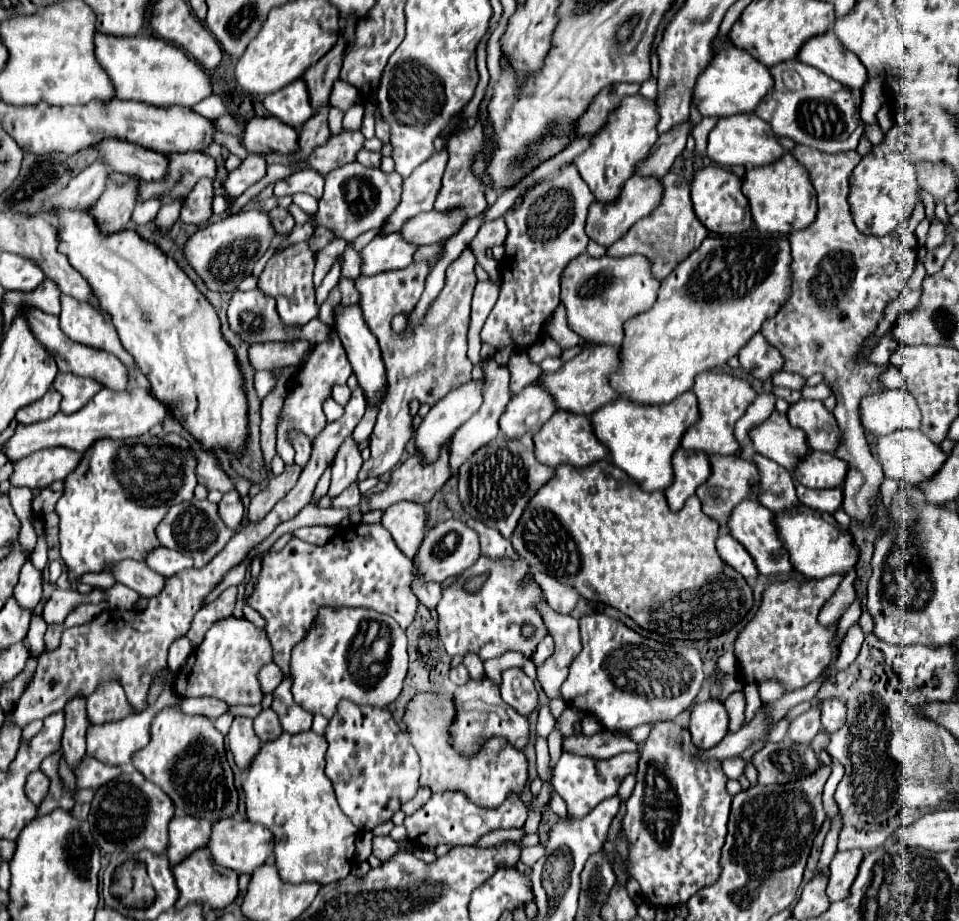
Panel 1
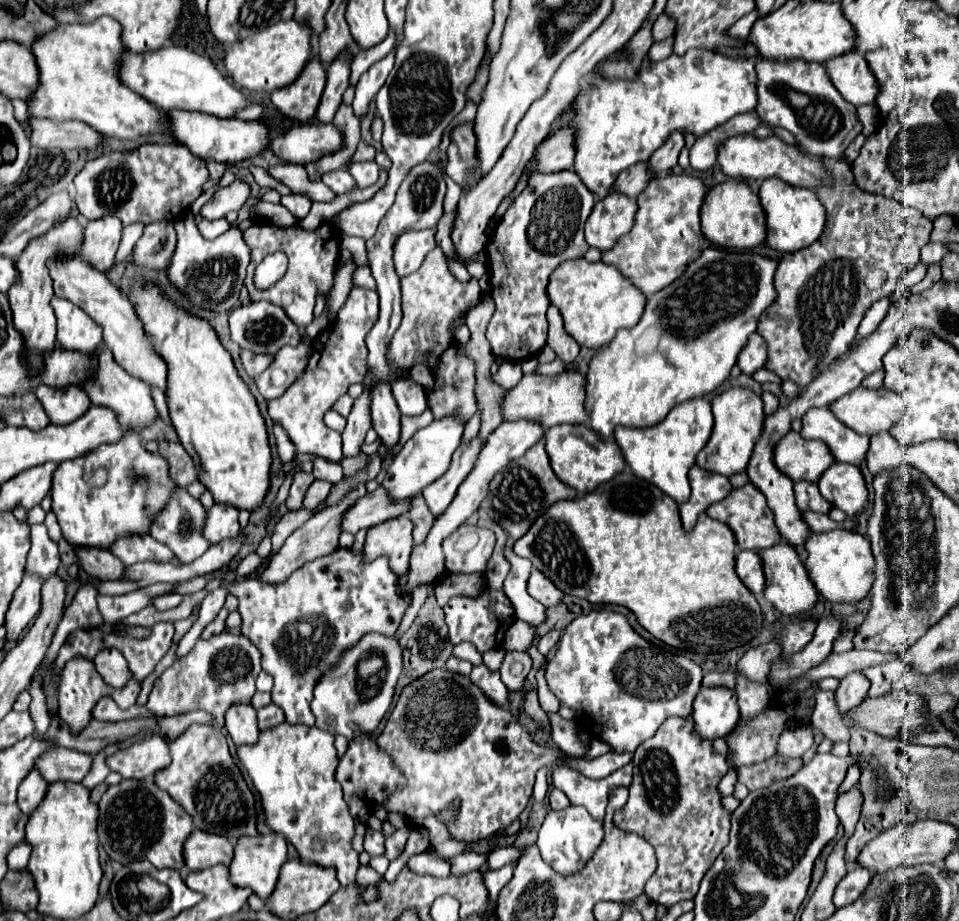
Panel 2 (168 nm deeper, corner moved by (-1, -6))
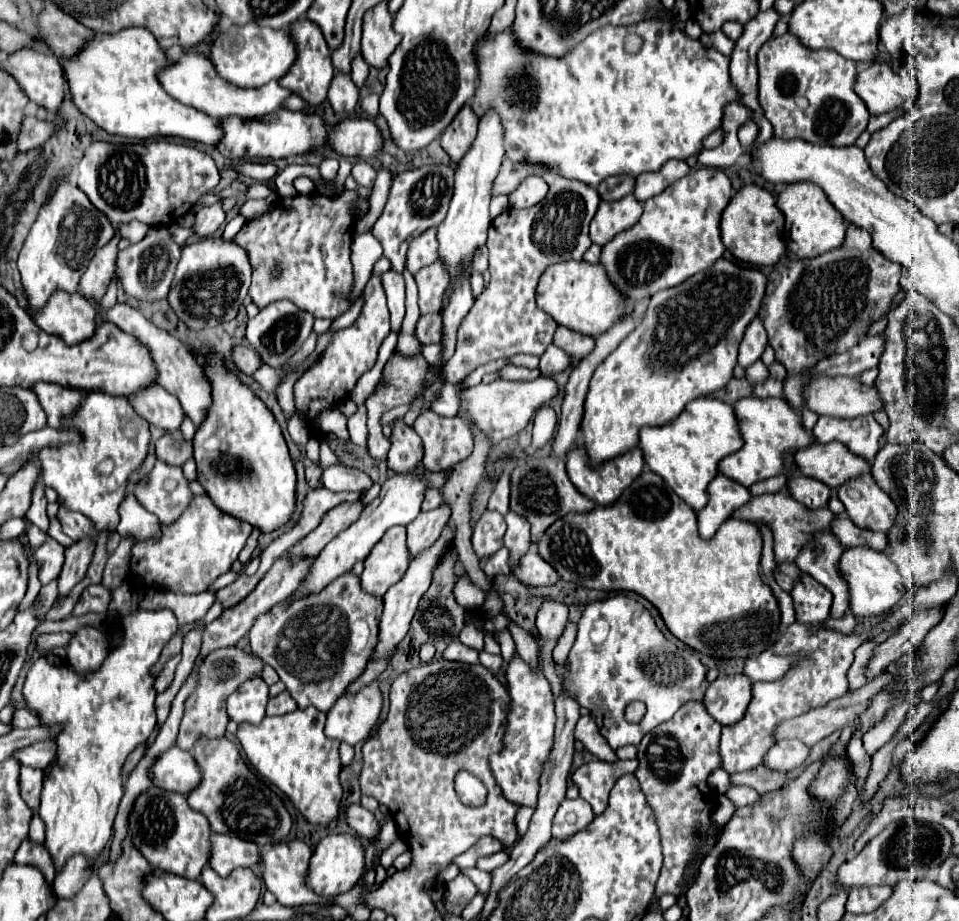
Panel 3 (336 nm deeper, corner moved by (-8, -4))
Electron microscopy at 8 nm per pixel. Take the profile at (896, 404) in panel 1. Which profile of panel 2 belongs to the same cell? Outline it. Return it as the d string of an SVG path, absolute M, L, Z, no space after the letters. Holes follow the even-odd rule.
M859 386L829 404L829 410L855 432L873 436L891 430L891 426L905 414L907 404L897 392L887 392L887 388L869 390Z

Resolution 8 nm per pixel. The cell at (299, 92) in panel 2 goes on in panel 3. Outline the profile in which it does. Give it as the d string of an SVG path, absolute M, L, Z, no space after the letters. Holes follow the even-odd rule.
M300 18L292 26L290 34L296 40L296 46L298 46L298 58L296 58L294 66L290 68L290 72L284 78L280 78L280 86L288 88L292 94L296 94L302 100L306 100L308 106L316 108L316 106L320 106L326 100L330 82L334 78L334 68L332 68L332 62L330 62L330 50L326 46L326 40L324 40L322 32L318 30L318 26L308 22L306 18Z

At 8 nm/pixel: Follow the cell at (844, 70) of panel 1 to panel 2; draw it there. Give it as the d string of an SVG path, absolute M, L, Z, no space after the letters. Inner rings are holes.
M847 52L843 56L837 56L827 62L827 70L831 82L847 102L855 106L875 104L881 88L863 54Z

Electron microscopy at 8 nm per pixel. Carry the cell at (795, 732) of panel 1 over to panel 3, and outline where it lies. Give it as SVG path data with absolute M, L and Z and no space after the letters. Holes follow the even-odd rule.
M796 738L778 740L764 756L764 766L772 768L772 770L790 772L806 762L808 752L810 752L810 746L802 746L802 742L798 742Z

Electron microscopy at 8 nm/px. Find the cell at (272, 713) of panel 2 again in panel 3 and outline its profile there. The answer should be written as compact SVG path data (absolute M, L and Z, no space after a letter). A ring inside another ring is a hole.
M284 690L282 694L278 694L276 698L270 698L268 700L268 708L266 708L266 714L268 716L282 716L282 714L288 714L288 712L294 712L298 706L296 702L290 698L290 694Z

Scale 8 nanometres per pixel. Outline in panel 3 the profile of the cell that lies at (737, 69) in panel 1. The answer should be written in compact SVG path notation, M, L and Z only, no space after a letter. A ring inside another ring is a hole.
M650 20L650 22L638 22L634 26L602 26L602 30L596 30L594 34L590 34L580 46L576 46L574 50L570 50L570 54L566 54L564 58L548 58L548 56L538 56L538 54L528 54L524 50L518 50L516 42L510 36L510 30L504 34L496 34L492 40L482 40L482 44L478 46L478 70L480 70L480 84L476 88L474 100L472 104L476 104L474 112L478 116L484 114L484 110L488 106L494 106L496 112L502 116L502 124L506 128L506 156L512 162L542 162L548 168L558 166L560 174L564 178L572 178L572 180L582 180L590 186L598 186L606 176L614 176L614 174L630 174L630 176L640 176L642 172L654 172L660 170L660 166L670 160L670 158L688 158L688 156L696 156L702 150L702 140L706 136L710 136L712 132L716 132L722 126L722 118L724 118L724 108L730 102L738 102L738 90L730 80L730 72L728 72L728 56L720 54L714 48L704 46L700 40L690 40L684 36L682 30L678 30L676 26L668 24L668 22L658 22L658 20ZM628 34L640 36L642 38L642 46L638 52L628 52L624 48L624 40Z

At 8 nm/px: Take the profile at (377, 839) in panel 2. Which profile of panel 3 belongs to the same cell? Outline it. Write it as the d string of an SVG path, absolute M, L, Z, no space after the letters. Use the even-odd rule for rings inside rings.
M354 804L346 810L346 822L356 830L356 834L364 840L374 840L378 830L380 830L380 824L378 820L374 818L372 812L364 810L362 806Z

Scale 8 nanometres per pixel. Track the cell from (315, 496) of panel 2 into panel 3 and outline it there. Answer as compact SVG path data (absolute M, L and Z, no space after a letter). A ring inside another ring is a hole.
M316 464L308 466L308 468L306 468L306 482L308 482L310 488L322 486L322 468L316 466Z

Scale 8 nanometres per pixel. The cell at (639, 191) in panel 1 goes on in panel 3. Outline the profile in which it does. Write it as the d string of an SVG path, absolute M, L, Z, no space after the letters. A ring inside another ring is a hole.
M632 194L616 202L600 202L598 212L590 222L592 242L604 246L618 232L634 226L640 214L642 214L642 204Z

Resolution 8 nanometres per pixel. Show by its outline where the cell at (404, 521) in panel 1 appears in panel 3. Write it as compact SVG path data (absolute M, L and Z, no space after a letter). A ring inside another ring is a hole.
M394 526L386 530L384 538L374 546L364 560L364 572L360 576L362 588L370 594L384 596L394 586L410 564L410 552L406 550L406 526Z

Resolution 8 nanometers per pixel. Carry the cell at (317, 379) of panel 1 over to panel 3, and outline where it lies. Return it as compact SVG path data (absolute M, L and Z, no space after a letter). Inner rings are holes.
M372 274L362 296L364 296L364 306L362 306L362 312L356 318L356 322L348 328L338 330L334 334L330 346L326 346L326 350L322 352L320 360L308 372L304 372L298 378L298 382L294 384L296 412L306 420L306 426L310 428L312 434L320 434L314 418L322 410L334 406L340 398L348 396L348 392L354 388L358 378L376 364L378 348L384 342L384 338L390 334L390 312L386 306L386 294L384 294L380 276Z

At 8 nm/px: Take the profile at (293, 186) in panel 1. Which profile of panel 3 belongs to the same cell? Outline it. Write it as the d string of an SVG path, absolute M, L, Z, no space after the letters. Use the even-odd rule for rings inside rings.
M268 162L268 164L240 164L240 166L236 166L236 170L240 174L246 174L246 176L258 180L258 182L270 182L278 174L276 164L272 164L272 162Z

